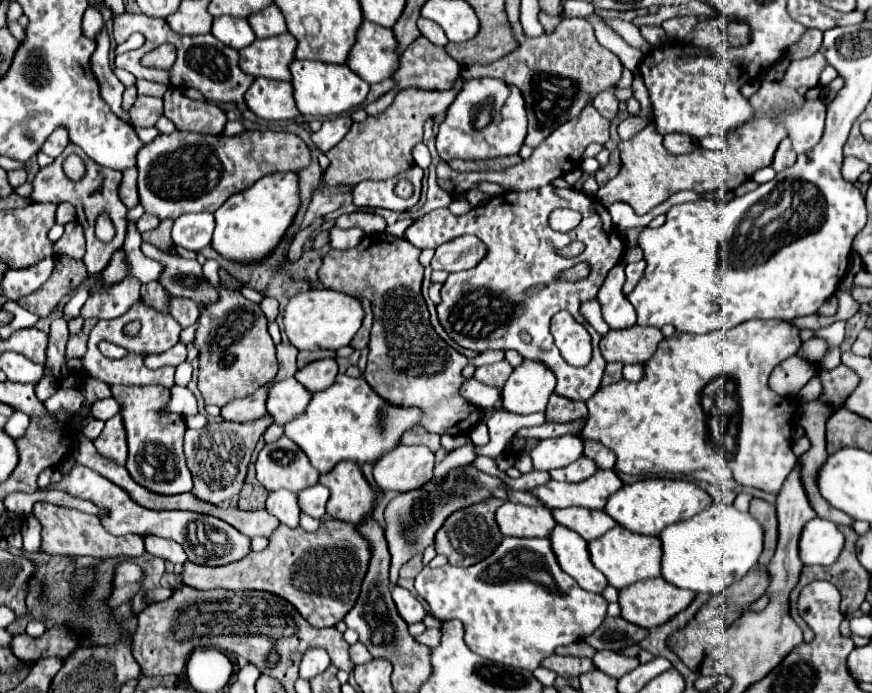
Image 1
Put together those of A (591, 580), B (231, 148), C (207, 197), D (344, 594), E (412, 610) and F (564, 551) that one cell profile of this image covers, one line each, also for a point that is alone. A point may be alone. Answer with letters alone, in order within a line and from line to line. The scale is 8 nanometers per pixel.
A F
B C
D
E

